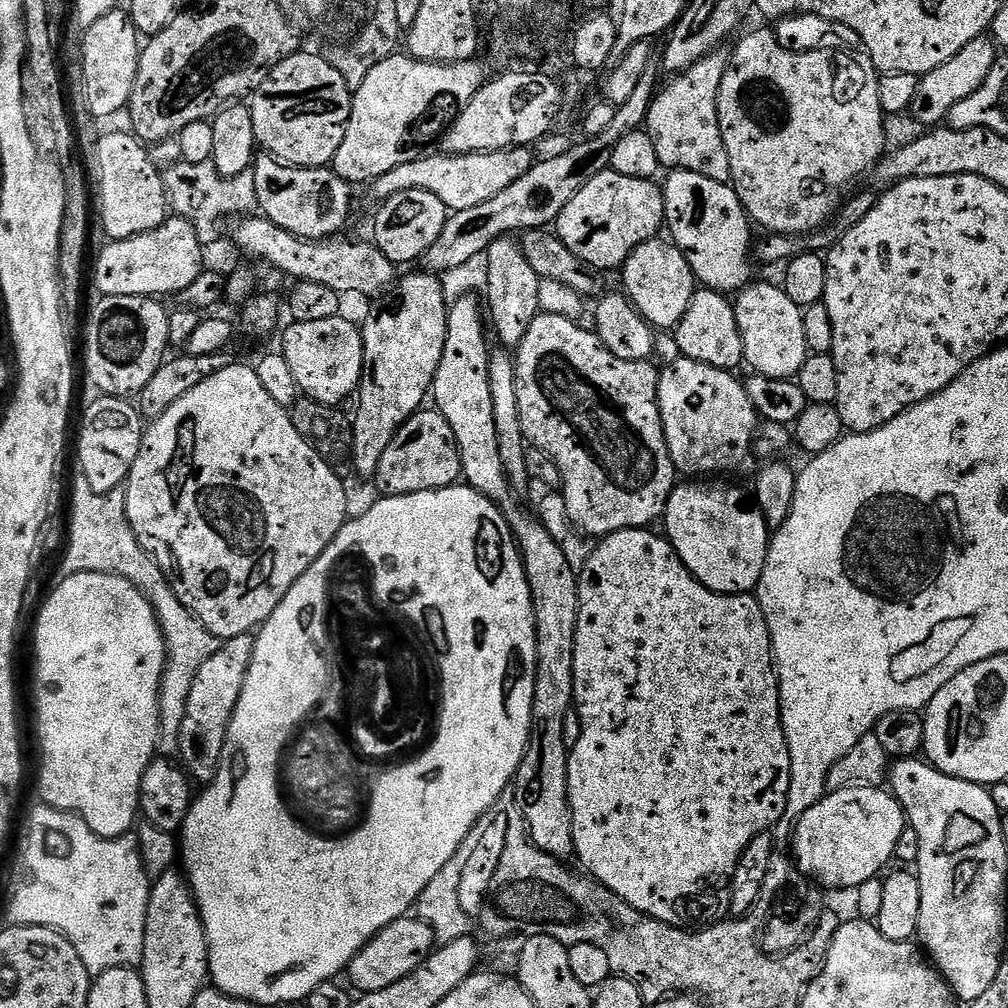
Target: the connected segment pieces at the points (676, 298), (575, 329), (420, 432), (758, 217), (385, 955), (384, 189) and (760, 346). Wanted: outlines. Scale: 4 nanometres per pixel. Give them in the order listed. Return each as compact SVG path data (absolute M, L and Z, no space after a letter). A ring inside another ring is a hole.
M653 238L640 244L625 262L622 269L624 288L637 312L648 321L653 329L675 329L686 314L692 296L698 291L696 275L690 270L688 258L681 248L667 239Z
M543 313L534 318L526 338L515 349L514 363L516 365L516 393L518 394L518 414L522 422L525 441L531 447L542 450L555 462L560 471L560 484L562 495L566 502L566 514L568 523L575 531L585 537L603 538L612 532L621 532L627 528L648 528L652 523L659 521L664 514L664 508L673 488L678 483L678 473L674 462L670 458L668 443L664 437L664 427L660 417L660 404L658 402L658 386L660 385L660 372L648 360L623 360L613 354L609 348L605 348L595 331L579 328L580 324L575 320L567 320L565 317L554 316L551 313Z
M421 410L415 412L410 419L399 428L396 437L386 446L386 454L382 454L382 460L378 462L378 468L374 477L374 483L381 488L381 493L389 496L405 496L415 492L435 492L437 488L446 488L453 483L455 476L461 475L462 469L457 453L454 451L454 441L448 432L446 418L439 411ZM424 432L442 432L444 436L424 436Z
M768 30L768 32L752 32L748 37L745 38L744 41L741 42L740 45L736 48L736 53L731 53L728 68L724 72L724 77L722 78L722 86L718 90L718 102L716 103L718 106L718 122L720 123L720 129L722 130L722 142L726 146L726 154L730 158L730 174L732 175L732 183L731 186L733 190L738 194L738 198L742 202L742 206L748 211L748 219L751 221L753 225L759 226L761 224L762 227L765 228L765 233L775 234L778 236L789 236L791 238L800 238L800 235L803 232L805 234L815 233L817 230L823 229L825 227L824 224L828 219L833 219L834 213L841 207L842 199L840 200L840 191L843 190L844 187L847 186L851 180L856 180L860 175L863 174L864 171L871 169L873 165L877 163L885 155L886 147L884 140L884 121L885 114L882 110L882 106L878 102L878 73L874 65L872 65L872 61L867 58L861 58L861 60L855 60L854 57L848 53L848 50L821 50L819 52L787 52L786 50L782 50L782 46L778 46L778 42L776 41L775 31Z
M401 918L390 922L379 934L373 936L357 954L348 967L348 975L359 993L386 990L394 982L409 976L422 962L426 962L437 947L435 931L426 921L419 918Z
M507 148L497 152L475 152L465 156L449 156L435 154L414 158L402 166L394 166L390 174L375 181L374 188L380 198L387 198L398 194L402 190L426 190L434 194L448 207L449 213L470 210L470 206L478 206L482 202L490 202L494 194L502 194L510 182L518 182L522 174L532 169L534 163L533 149Z
M750 284L735 297L738 330L744 336L744 364L752 367L757 376L775 380L791 380L799 377L806 358L810 355L806 346L806 330L802 330L803 311L790 302L783 287L772 284Z

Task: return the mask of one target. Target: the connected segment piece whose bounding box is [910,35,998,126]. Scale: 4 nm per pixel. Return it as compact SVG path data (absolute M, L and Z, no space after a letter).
M987 35L979 36L974 42L962 46L954 58L950 58L942 66L930 70L920 77L918 94L914 94L911 115L925 126L936 126L947 121L950 110L962 102L962 98L970 98L974 90L981 88L998 59L998 48Z

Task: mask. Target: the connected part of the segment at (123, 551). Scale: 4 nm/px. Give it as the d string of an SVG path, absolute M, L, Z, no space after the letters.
M86 479L79 481L72 496L72 525L68 528L68 549L60 564L61 577L83 572L110 572L113 576L124 576L136 585L156 609L160 630L164 633L166 665L160 680L160 740L162 748L175 753L180 742L182 722L186 718L186 702L190 698L190 686L198 678L198 670L206 658L220 648L220 637L216 636L174 594L164 577L158 562L140 545L126 514L125 489L118 487L112 492L96 492Z

